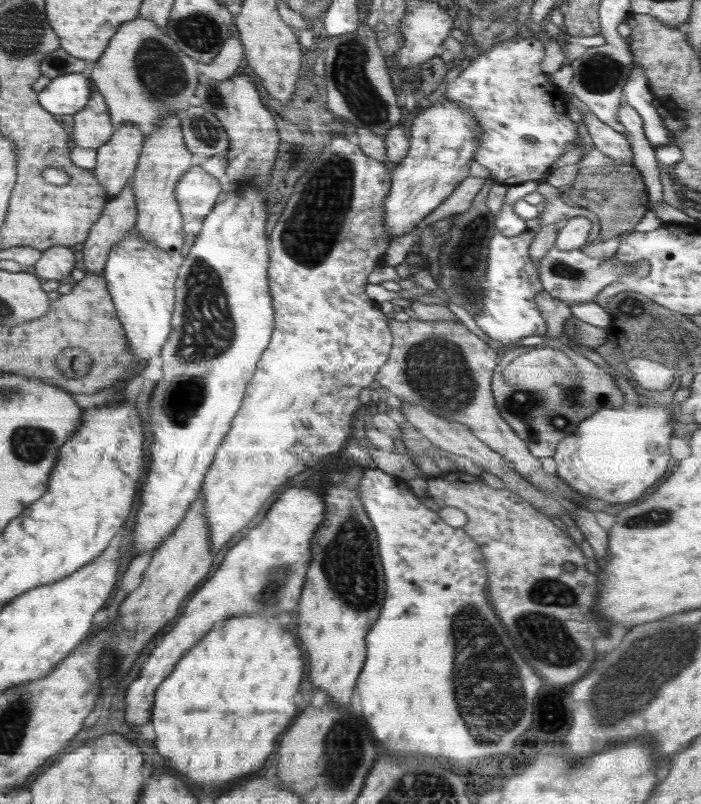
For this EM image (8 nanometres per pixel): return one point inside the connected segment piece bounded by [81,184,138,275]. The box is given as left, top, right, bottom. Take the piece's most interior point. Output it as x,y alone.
119,219

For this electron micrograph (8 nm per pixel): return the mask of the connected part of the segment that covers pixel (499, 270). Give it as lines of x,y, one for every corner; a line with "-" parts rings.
525,231
519,236
508,238
498,232
489,242
486,273
480,279
480,290
486,294
486,297
482,299
484,307
473,318
476,326
482,329
490,339
496,340
499,346
511,346
511,344
518,344
524,337
541,336
546,333
546,322
544,322
544,318
540,314
540,307
536,306
536,298
534,298
534,295
542,293
544,288
539,272
529,257
529,248
535,236
536,234

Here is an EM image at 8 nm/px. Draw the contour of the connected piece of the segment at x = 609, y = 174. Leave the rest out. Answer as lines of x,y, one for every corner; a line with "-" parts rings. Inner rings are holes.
622,164
617,171
608,171
596,166
580,168
575,176
572,190
570,190
568,196
571,198
572,204
576,207
586,208
588,211
596,214
600,219
602,229
600,230
599,236
602,238
602,241
614,238
614,236
618,237
618,234
624,234
624,232
632,232
636,224
638,224
646,212
650,210
643,178
634,164
632,164
632,166
-
588,191
597,191
607,200
602,204
589,202
585,198
585,193

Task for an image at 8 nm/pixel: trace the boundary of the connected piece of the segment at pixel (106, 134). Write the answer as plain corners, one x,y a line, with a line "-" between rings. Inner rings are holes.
93,86
93,96
80,113
73,115
74,142
80,148
100,149
115,132
105,96

